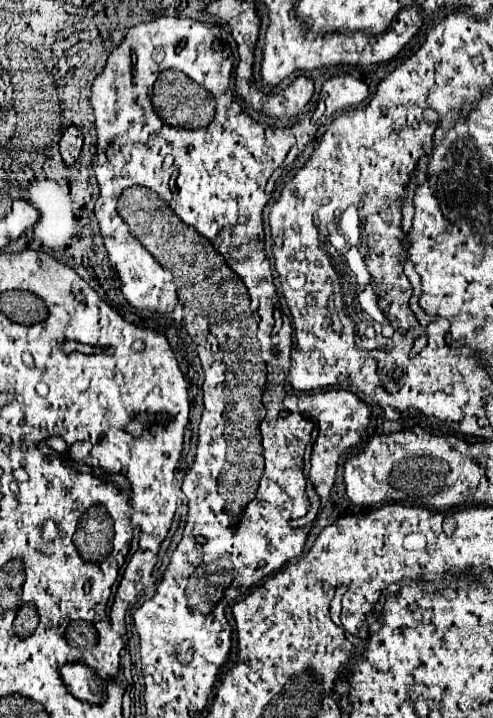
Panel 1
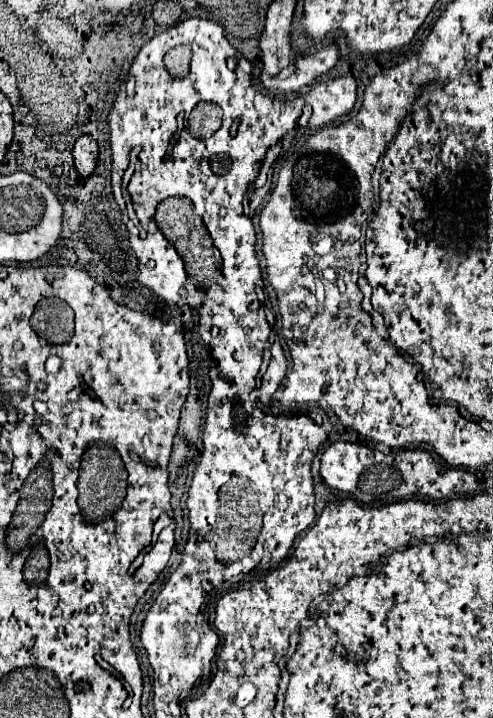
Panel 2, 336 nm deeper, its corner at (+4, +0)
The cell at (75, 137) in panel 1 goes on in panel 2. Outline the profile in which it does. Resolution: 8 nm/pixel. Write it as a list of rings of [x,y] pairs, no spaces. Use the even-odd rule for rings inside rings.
[[[84,134],[74,142],[72,148],[72,156],[74,156],[74,166],[78,170],[80,176],[90,176],[92,170],[96,168],[96,160],[98,160],[98,144],[92,136]]]

